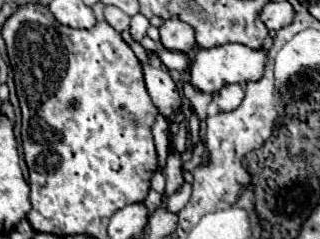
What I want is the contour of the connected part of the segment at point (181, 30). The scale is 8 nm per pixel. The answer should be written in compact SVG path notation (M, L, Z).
M179 19L165 21L165 25L159 29L159 33L161 33L161 43L165 45L165 49L187 53L195 47L195 31L191 29L191 25L183 23Z

